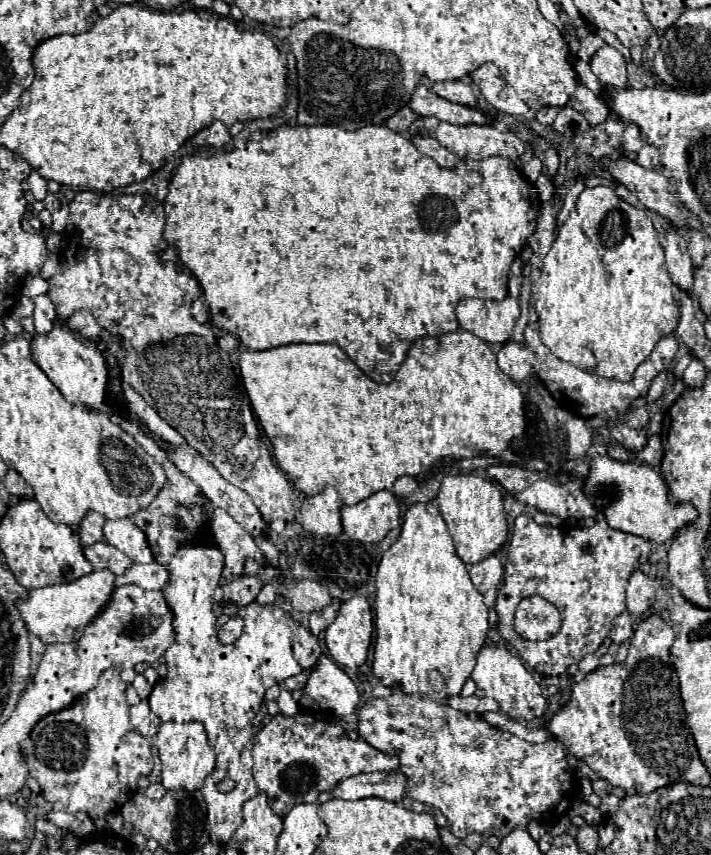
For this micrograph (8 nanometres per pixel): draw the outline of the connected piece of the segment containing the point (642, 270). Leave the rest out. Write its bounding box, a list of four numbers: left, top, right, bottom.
[529,186,679,382]

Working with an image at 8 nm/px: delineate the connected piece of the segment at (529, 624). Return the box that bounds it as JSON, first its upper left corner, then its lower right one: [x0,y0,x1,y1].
[515,596,561,640]

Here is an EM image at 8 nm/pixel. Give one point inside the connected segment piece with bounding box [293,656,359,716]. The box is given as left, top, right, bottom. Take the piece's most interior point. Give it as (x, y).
(327, 684)

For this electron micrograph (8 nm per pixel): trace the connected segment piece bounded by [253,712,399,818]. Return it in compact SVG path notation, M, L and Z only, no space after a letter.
M323 712L323 716L277 714L261 728L253 742L253 778L277 816L285 816L295 804L317 802L321 792L333 790L341 780L361 772L395 772L399 760L367 744L343 718Z

